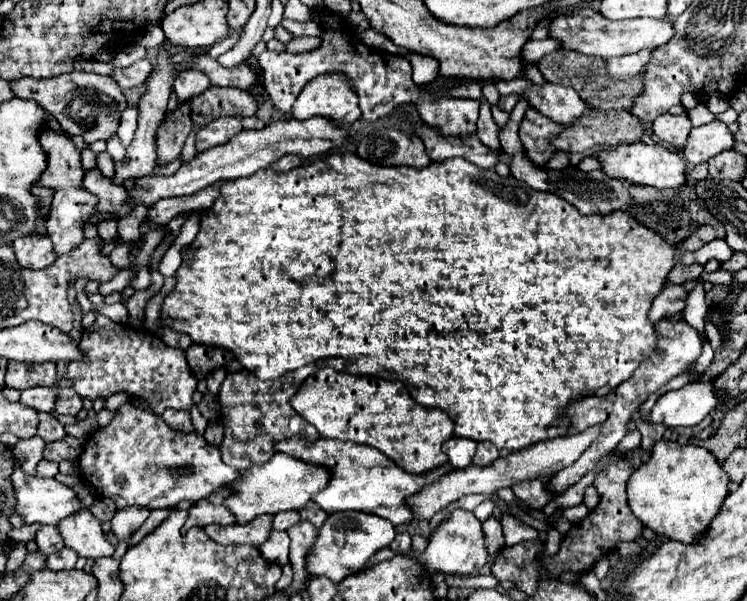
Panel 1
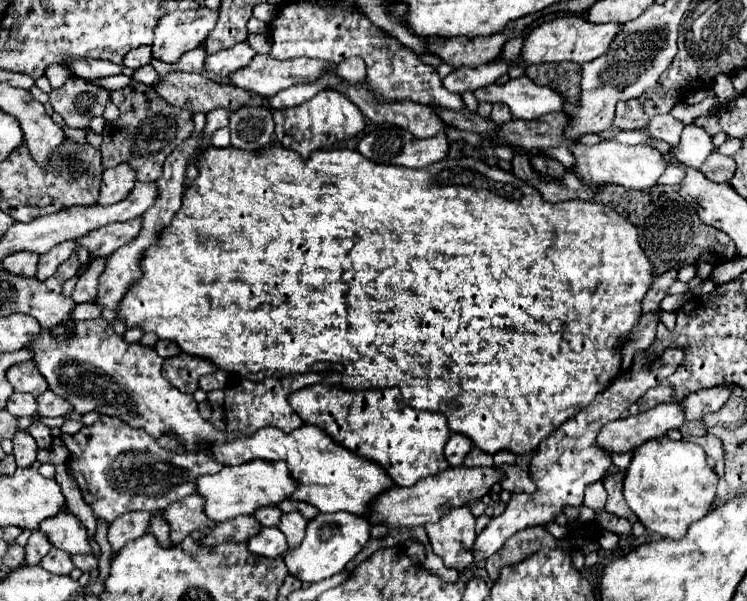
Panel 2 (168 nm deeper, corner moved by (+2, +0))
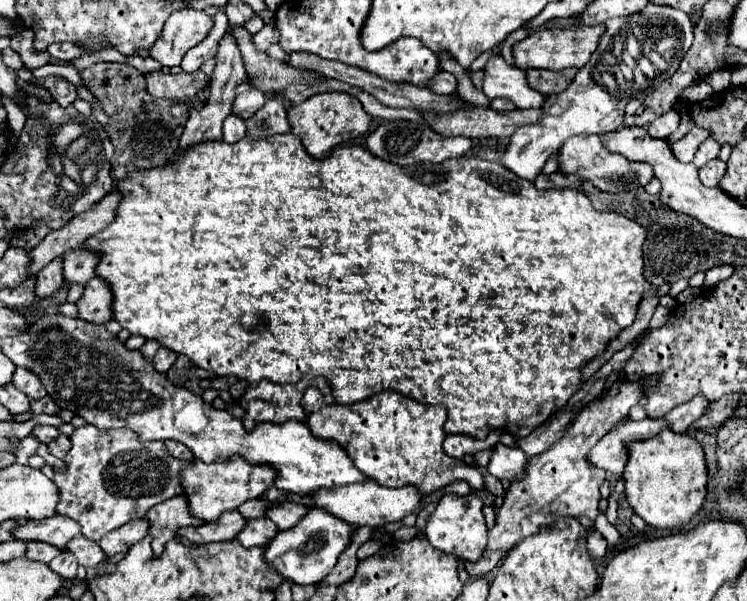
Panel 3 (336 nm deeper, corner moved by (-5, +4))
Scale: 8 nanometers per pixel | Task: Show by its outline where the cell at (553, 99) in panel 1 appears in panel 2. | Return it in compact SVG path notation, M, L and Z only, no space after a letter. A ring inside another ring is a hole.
M529 76L507 80L505 84L489 84L475 90L479 102L503 102L511 108L515 118L535 120L549 112L563 110L565 98L553 88L533 84Z

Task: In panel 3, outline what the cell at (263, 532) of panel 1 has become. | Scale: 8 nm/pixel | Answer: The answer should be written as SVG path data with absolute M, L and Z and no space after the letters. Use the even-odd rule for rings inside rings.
M222 512L218 520L204 522L202 526L188 526L180 528L178 536L194 542L194 544L210 544L210 542L226 542L234 540L240 528L244 528L244 522L248 522L240 512Z

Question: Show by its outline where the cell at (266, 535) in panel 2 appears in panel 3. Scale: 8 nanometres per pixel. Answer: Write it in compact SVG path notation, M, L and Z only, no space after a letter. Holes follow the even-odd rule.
M254 518L254 520L248 520L248 524L238 532L236 540L244 548L266 546L268 540L272 540L272 536L276 536L276 532L278 532L278 528L276 528L276 524L272 524L272 520L268 520L268 518Z

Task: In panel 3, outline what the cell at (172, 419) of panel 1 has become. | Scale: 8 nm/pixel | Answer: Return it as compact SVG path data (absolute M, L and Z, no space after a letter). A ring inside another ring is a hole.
M166 440L164 444L166 444L166 448L168 448L168 452L170 452L172 456L176 456L176 458L182 458L182 460L194 460L192 452L190 452L190 450L188 450L184 444L180 444L180 442L174 442L174 440Z

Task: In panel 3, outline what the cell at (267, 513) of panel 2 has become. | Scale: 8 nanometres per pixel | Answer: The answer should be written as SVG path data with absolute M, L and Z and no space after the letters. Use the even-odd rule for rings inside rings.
M256 498L256 500L248 500L248 504L242 504L238 510L244 518L260 518L260 516L264 516L268 506L270 506L270 502Z

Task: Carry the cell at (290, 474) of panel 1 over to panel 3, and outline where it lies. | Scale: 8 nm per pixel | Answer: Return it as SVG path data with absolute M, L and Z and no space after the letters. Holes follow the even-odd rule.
M232 456L226 462L218 460L212 464L194 460L192 466L184 468L180 472L180 484L182 484L186 500L188 500L188 510L194 518L200 518L204 522L216 520L216 516L220 516L220 512L236 510L246 500L260 498L266 492L266 488L274 484L274 478L276 478L276 472L272 472L272 468L248 464L246 460L240 460L240 456Z

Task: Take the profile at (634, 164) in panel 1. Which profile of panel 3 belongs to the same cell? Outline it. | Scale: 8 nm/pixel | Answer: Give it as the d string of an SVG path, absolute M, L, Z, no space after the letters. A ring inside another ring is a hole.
M598 136L590 138L568 138L560 150L556 152L558 158L558 172L562 174L578 174L582 180L592 182L602 192L622 192L622 190L634 190L638 186L646 186L652 180L652 168L648 164L636 164L626 160L620 154L608 152Z

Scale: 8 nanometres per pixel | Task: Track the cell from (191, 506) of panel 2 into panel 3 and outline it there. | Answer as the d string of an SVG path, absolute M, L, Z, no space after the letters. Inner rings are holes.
M174 496L172 500L164 500L164 504L156 504L154 508L148 510L144 518L150 524L148 534L152 536L152 548L156 556L162 554L162 548L168 540L176 538L178 528L202 524L202 520L196 520L188 512L186 496Z

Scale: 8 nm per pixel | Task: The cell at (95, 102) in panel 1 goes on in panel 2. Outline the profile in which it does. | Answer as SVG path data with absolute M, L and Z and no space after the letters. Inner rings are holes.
M67 80L61 88L51 90L51 106L69 128L89 128L95 116L103 116L109 102L109 90L85 80Z

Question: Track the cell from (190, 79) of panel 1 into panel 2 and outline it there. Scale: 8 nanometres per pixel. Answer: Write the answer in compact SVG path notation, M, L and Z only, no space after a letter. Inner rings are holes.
M241 42L241 44L235 44L233 48L227 48L227 50L207 56L203 68L207 72L227 76L229 72L235 72L235 68L243 68L245 64L249 64L249 60L253 56L255 56L255 50L247 42Z

